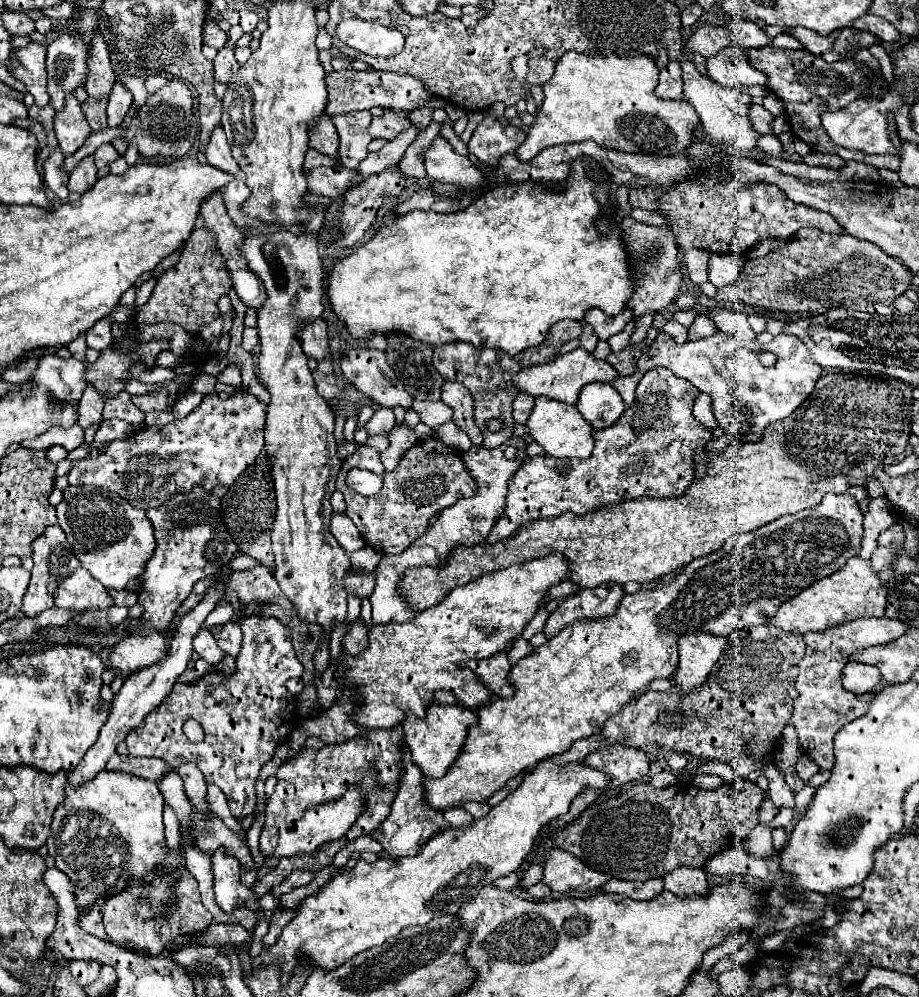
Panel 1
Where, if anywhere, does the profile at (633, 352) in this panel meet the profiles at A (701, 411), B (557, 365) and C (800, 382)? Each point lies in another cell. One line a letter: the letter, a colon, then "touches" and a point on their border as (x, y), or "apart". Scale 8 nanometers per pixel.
A: apart
B: touches (612, 367)
C: touches (640, 356)

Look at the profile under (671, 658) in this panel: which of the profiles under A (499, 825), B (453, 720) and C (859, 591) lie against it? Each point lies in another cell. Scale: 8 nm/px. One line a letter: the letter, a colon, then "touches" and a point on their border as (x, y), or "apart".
A: touches (538, 762)
B: touches (461, 749)
C: touches (810, 586)

